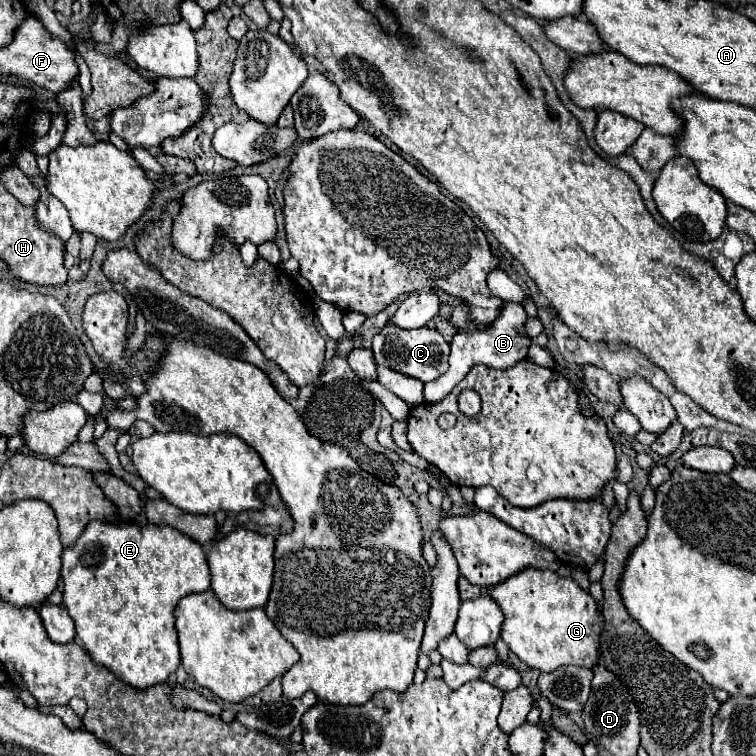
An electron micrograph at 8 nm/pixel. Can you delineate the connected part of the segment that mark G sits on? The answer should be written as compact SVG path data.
M524 568L518 574L504 580L502 584L488 588L488 596L502 608L504 614L504 628L500 632L500 638L530 668L536 668L540 672L554 672L556 668L568 664L584 666L584 668L592 668L596 664L600 632L602 632L602 616L592 596L584 592L574 580L562 578L552 570Z

